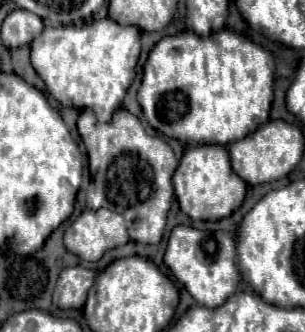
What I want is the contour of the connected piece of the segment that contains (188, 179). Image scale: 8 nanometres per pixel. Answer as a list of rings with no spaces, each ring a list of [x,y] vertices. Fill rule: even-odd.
[[[222,145],[190,147],[184,153],[172,181],[180,209],[192,219],[204,219],[204,221],[224,219],[242,205],[246,195],[246,183],[230,169],[230,155],[228,149]]]

